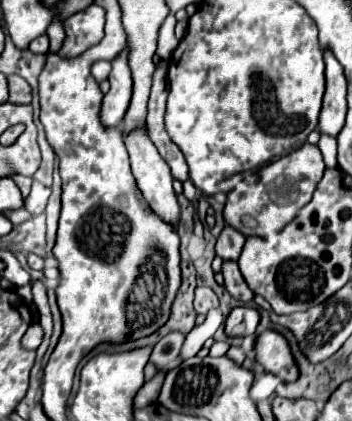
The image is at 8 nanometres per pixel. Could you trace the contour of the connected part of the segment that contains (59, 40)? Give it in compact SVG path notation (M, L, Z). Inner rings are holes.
M55 20L55 22L47 28L47 34L51 36L51 52L57 52L57 50L63 46L63 40L65 40L65 32L63 32L61 22Z

